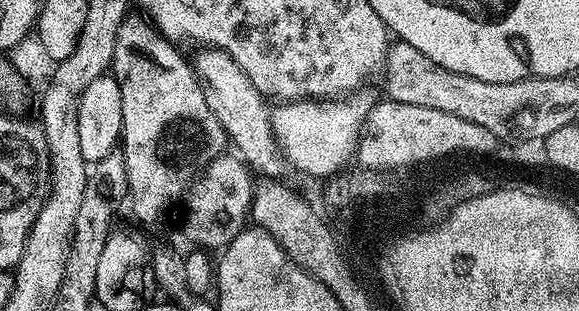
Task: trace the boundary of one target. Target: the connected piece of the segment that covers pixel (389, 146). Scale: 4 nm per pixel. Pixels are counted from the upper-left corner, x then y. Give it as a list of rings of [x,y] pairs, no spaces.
[[[389,98],[383,101],[374,105],[369,113],[365,113],[360,138],[357,141],[356,160],[359,160],[364,166],[362,168],[367,171],[388,172],[398,164],[408,164],[428,156],[436,156],[452,148],[488,150],[490,146],[490,130],[454,113],[404,104]]]

